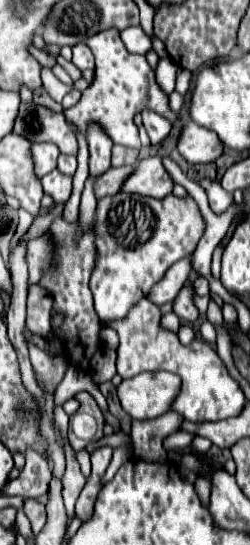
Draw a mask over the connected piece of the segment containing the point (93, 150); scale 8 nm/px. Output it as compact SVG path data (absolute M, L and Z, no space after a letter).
M88 124L86 140L90 146L90 176L98 178L110 168L110 150L112 140L100 124Z

